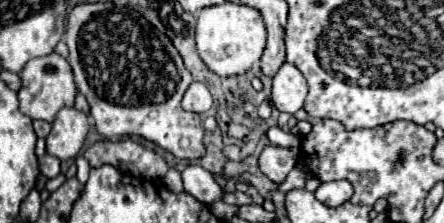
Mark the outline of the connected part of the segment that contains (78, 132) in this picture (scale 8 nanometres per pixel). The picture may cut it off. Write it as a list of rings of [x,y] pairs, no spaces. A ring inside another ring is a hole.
[[[61,108],[47,136],[47,154],[69,160],[75,158],[89,132],[89,116],[77,108]]]

